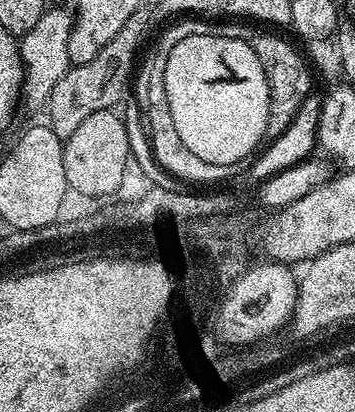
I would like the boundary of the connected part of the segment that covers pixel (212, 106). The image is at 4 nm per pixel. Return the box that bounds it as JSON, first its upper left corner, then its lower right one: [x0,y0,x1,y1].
[165,35,269,163]

